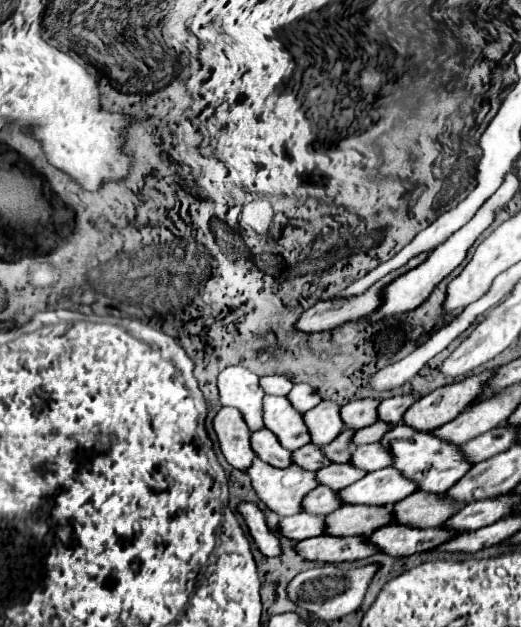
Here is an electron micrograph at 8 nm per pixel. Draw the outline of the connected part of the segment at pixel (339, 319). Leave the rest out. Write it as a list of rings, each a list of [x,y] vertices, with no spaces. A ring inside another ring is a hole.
[[[416,256],[404,268],[400,268],[398,272],[392,272],[390,276],[384,276],[384,280],[380,280],[378,284],[374,284],[370,290],[366,290],[364,294],[354,296],[350,300],[320,300],[320,302],[316,302],[312,308],[308,308],[306,312],[302,312],[302,316],[298,318],[298,322],[294,324],[294,328],[298,332],[304,332],[304,334],[324,332],[324,330],[338,328],[340,324],[346,324],[350,320],[358,320],[358,318],[366,316],[366,312],[374,312],[382,304],[380,290],[390,280],[394,280],[396,276],[404,274],[406,270],[418,266],[424,260],[426,260],[426,256]]]

